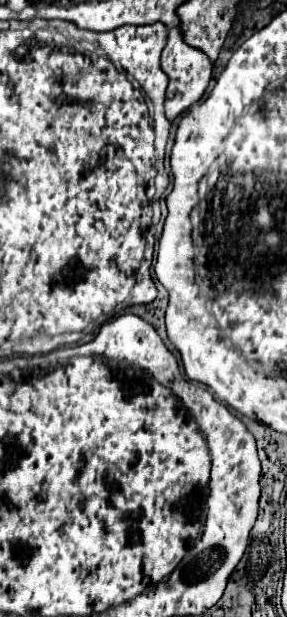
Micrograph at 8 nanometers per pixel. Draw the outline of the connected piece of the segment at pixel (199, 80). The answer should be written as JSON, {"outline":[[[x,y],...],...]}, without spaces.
{"outline":[[[169,28],[167,32],[169,32],[169,38],[167,38],[167,46],[163,48],[163,54],[161,54],[161,68],[169,78],[167,98],[165,98],[165,116],[173,122],[181,112],[185,112],[195,102],[201,100],[201,96],[211,80],[211,62],[201,50],[191,48],[183,42],[179,28]]]}

